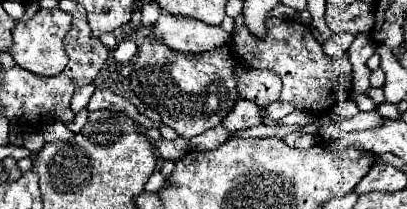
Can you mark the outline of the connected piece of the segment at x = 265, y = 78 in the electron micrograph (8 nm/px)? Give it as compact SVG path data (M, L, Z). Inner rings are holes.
M236 65L234 75L236 75L236 89L242 99L256 101L256 105L260 107L278 101L282 83L276 73L256 71L256 69L246 69L242 65Z

